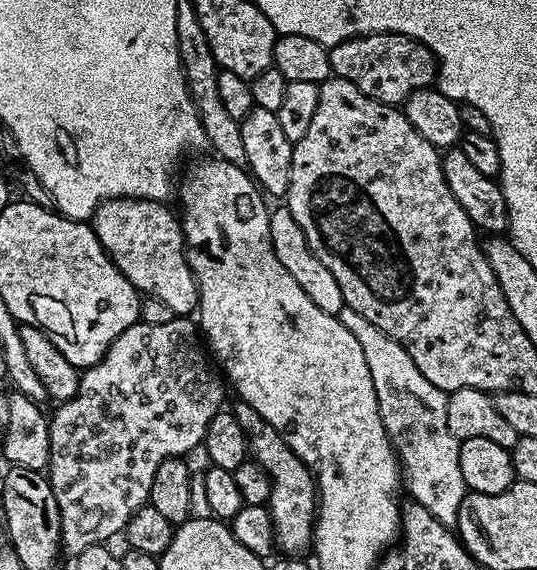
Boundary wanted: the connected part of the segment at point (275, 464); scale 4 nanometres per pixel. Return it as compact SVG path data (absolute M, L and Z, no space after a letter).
M237 403L234 411L242 430L248 439L248 450L251 459L256 460L270 474L272 489L267 502L268 513L274 526L276 535L276 548L284 551L284 554L304 554L313 547L314 533L316 531L316 506L318 503L318 493L316 491L316 477L312 471L306 467L290 450L290 446L284 440L284 435L270 422L266 422L249 404Z

